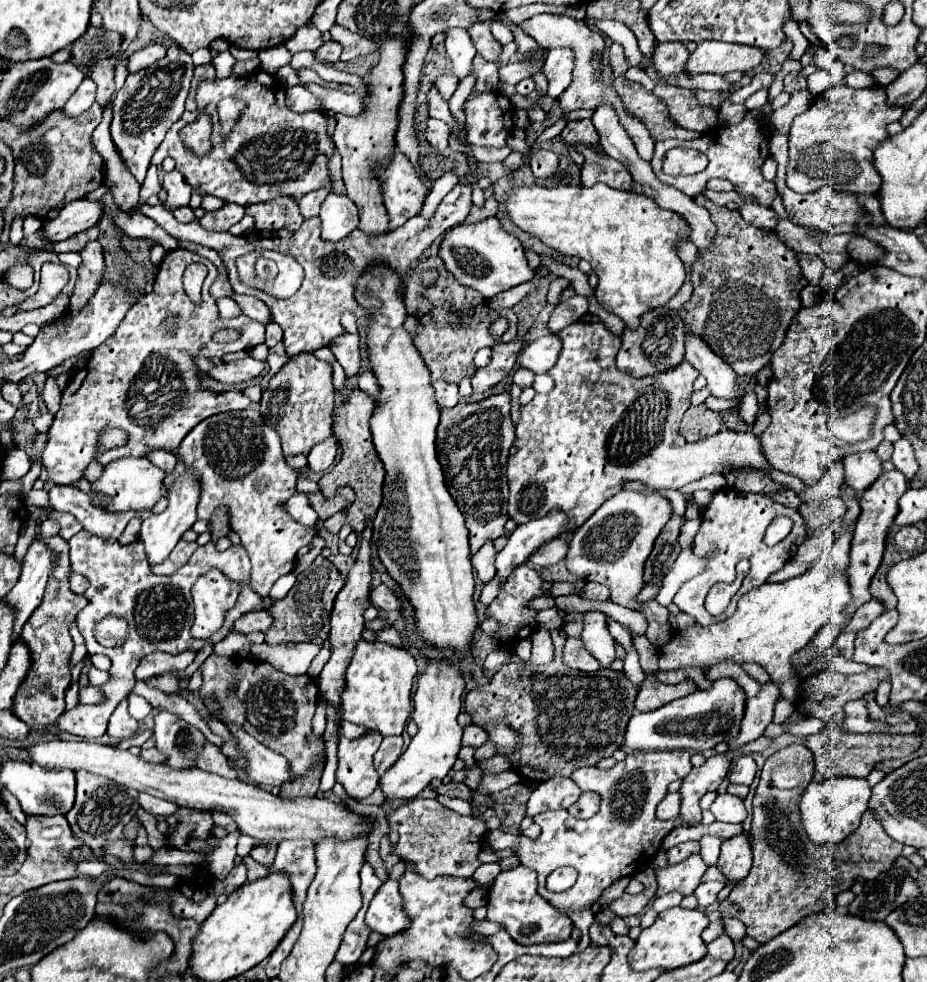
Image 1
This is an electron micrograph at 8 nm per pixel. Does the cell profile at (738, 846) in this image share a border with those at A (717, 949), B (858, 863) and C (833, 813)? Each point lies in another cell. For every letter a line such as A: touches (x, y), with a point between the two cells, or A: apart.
A: apart
B: touches (752, 859)
C: apart

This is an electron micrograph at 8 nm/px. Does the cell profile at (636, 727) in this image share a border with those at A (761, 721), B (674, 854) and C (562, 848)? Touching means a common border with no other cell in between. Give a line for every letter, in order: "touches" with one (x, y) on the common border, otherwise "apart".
A: touches (741, 721)
B: apart
C: touches (662, 750)

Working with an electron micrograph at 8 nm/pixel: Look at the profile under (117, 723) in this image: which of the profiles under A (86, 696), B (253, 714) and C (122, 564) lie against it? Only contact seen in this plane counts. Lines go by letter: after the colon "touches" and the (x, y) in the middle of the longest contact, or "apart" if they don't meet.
A: apart
B: apart
C: touches (111, 715)

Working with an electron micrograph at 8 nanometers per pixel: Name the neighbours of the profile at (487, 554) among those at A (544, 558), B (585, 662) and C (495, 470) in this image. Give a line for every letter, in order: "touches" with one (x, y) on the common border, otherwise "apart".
A: apart
B: apart
C: touches (481, 547)

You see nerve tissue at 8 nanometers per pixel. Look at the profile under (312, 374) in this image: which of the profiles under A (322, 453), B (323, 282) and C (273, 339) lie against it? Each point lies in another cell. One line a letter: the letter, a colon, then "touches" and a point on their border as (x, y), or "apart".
A: touches (317, 442)
B: touches (302, 352)
C: apart

